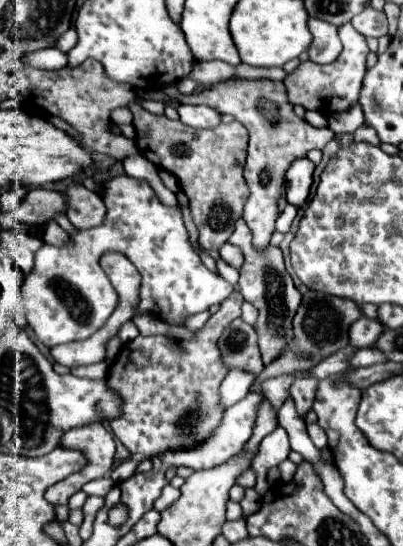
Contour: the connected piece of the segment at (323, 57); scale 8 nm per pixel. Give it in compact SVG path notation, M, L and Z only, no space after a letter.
M309 19L309 31L313 35L313 41L307 49L309 59L313 63L331 63L341 53L341 41L337 35L337 27L321 21L321 19Z

